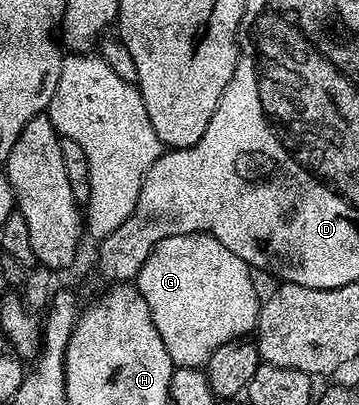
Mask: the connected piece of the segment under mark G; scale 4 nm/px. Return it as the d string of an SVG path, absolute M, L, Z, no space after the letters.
M211 235L164 237L164 241L154 246L140 269L136 286L144 301L148 301L148 313L152 313L156 333L160 333L160 341L164 341L164 349L168 349L168 357L175 367L205 368L217 347L249 336L249 331L251 334L257 328L260 294L254 288L253 277L252 268Z

